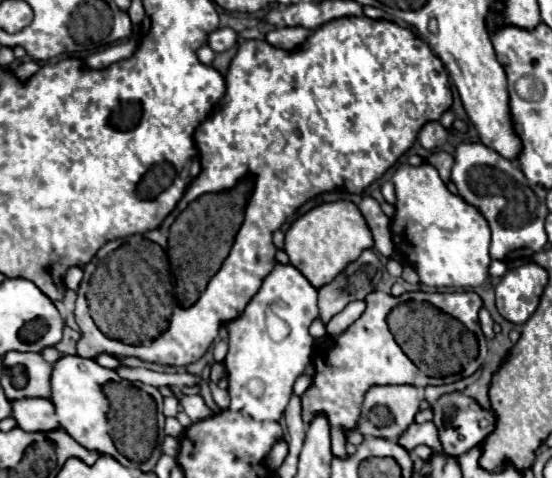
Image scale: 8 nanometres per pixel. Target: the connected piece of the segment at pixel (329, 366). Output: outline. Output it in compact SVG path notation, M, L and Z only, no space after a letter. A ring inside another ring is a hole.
M374 290L365 299L365 311L361 319L357 319L353 325L349 325L341 335L331 335L319 343L313 345L311 365L315 369L313 381L309 391L301 395L303 403L303 421L309 425L317 415L325 415L329 419L331 427L331 447L333 455L339 459L345 459L347 449L347 431L357 427L357 419L361 415L361 403L365 393L375 385L415 385L415 387L427 387L427 385L441 385L441 379L429 379L427 375L421 375L416 365L397 347L393 335L387 327L387 315L389 311L399 303L397 297L379 293Z

